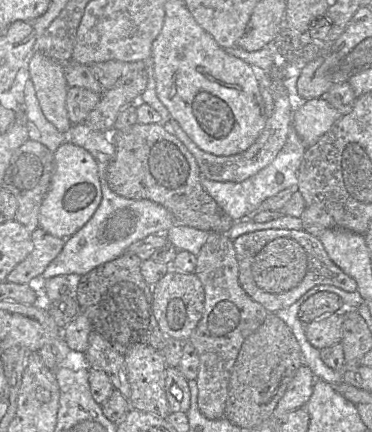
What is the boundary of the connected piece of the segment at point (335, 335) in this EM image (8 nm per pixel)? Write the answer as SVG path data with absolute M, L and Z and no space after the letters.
M342 312L323 315L304 324L305 335L309 343L321 350L341 341Z

